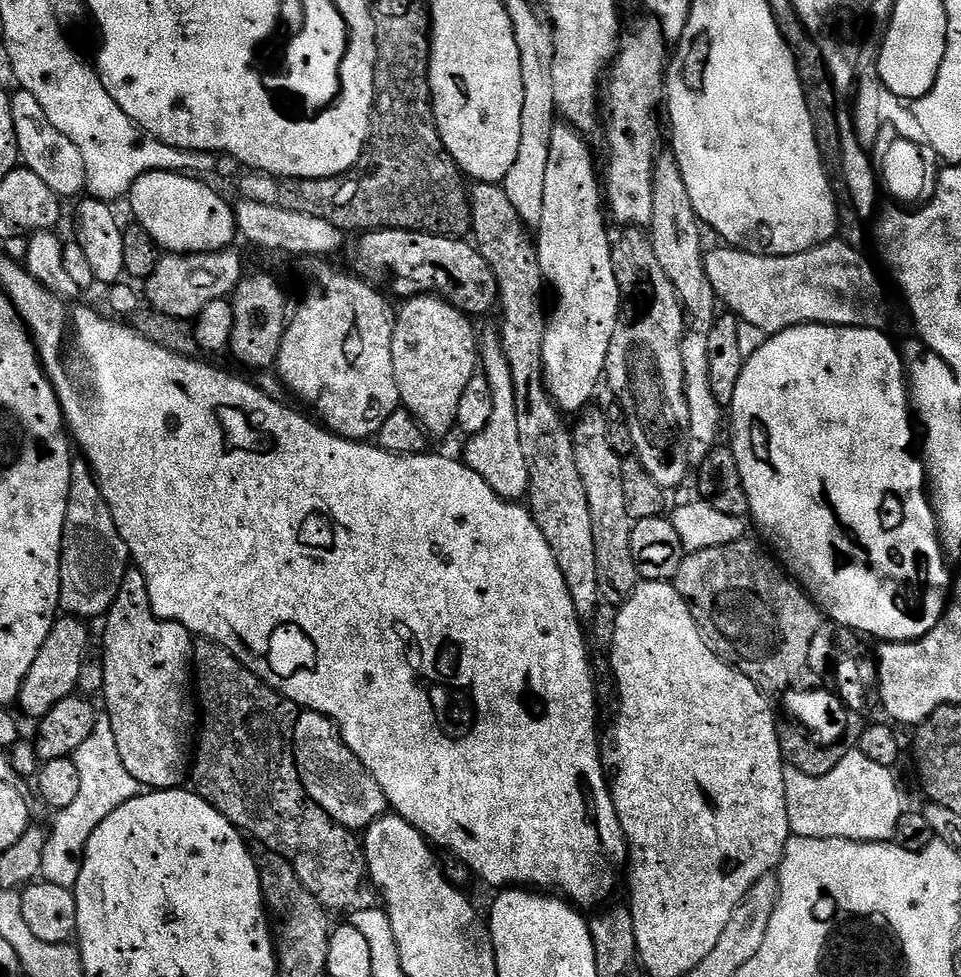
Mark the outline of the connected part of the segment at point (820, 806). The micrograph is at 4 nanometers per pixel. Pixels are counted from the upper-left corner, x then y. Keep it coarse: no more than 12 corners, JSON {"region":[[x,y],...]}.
{"region":[[845,751],[785,767],[791,835],[879,844],[906,810],[891,767]]}

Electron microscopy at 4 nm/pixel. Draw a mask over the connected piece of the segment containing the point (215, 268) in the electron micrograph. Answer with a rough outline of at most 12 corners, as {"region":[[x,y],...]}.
{"region":[[236,250],[164,254],[142,292],[192,322],[245,275]]}

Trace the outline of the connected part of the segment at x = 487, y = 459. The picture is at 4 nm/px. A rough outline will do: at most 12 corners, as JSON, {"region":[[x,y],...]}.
{"region":[[499,335],[478,340],[490,422],[463,463],[505,502],[528,495],[514,378]]}

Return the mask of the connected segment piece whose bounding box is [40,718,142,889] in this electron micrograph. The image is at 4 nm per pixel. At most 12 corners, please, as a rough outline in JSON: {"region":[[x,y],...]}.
{"region":[[97,719],[74,759],[82,787],[55,813],[40,876],[75,889],[90,834],[142,792]]}

